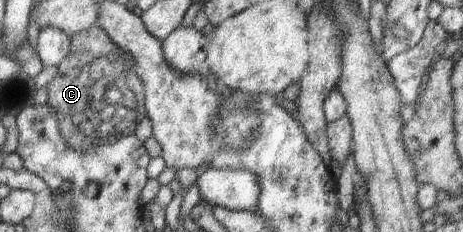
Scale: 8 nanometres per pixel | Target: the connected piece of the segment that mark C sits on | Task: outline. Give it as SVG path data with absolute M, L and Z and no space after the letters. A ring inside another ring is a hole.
M99 25L76 33L70 37L67 57L58 65L58 73L46 85L48 105L59 117L61 135L73 149L89 149L93 145L115 143L125 136L133 135L137 123L146 116L144 85L135 71L135 57L122 47L117 47L107 32Z

